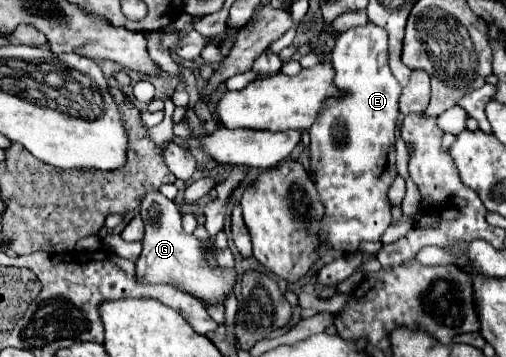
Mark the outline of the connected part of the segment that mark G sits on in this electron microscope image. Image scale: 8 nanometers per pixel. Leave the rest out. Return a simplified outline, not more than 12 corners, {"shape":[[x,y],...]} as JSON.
{"shape":[[149,192],[137,278],[223,304],[237,272],[209,266],[181,212]]}

